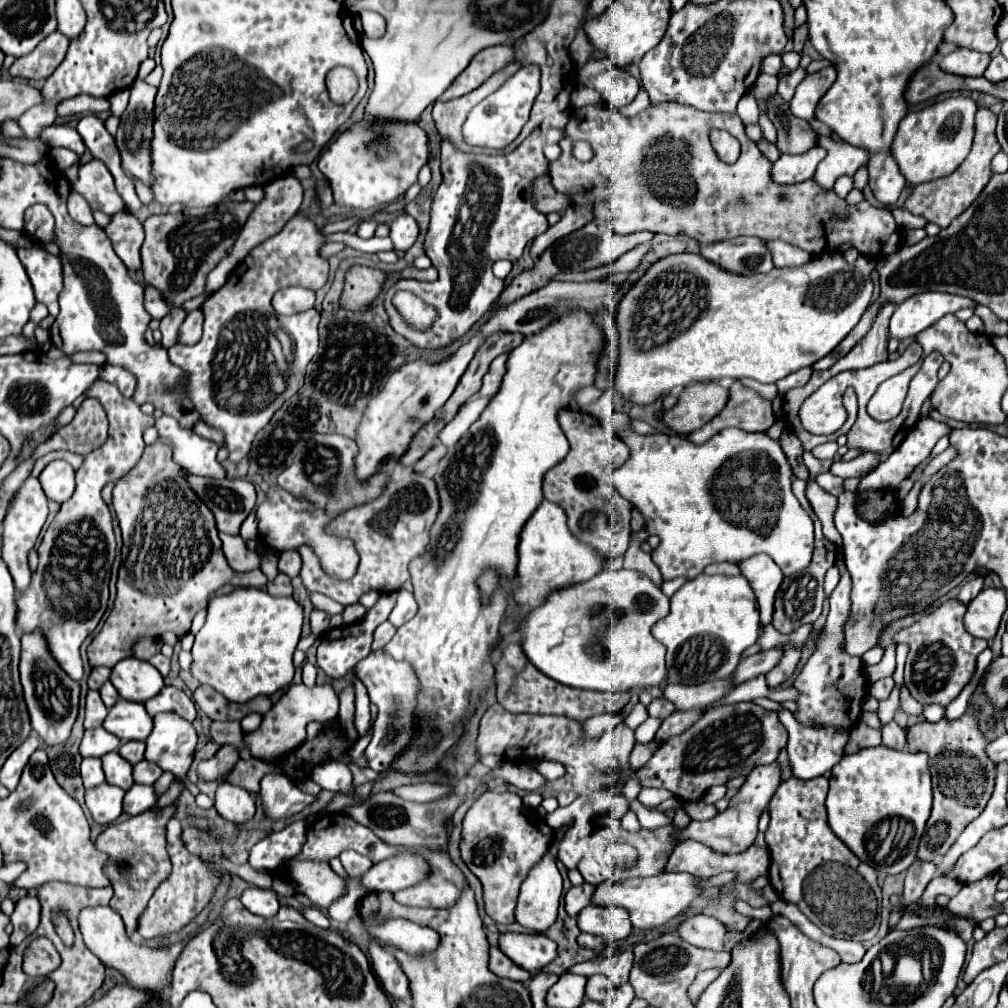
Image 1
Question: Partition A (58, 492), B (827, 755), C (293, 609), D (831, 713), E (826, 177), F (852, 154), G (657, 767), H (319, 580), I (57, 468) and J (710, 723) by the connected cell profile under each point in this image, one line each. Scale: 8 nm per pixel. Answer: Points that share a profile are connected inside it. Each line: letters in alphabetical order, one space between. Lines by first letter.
A I
B
C
D
E F
G J
H

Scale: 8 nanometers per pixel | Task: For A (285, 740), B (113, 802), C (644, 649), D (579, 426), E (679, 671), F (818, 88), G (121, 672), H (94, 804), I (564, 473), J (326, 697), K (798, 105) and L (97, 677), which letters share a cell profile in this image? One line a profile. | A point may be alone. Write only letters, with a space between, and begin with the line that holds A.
A J
B H
C
D I
E
F K
G
L

